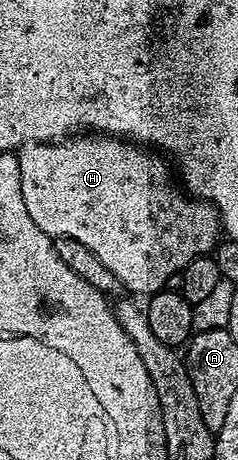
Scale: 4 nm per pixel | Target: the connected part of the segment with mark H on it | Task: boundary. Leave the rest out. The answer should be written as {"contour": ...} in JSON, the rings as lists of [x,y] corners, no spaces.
{"contour":[[[78,133],[56,143],[27,143],[16,152],[16,157],[19,161],[19,177],[23,185],[23,202],[27,204],[27,213],[31,213],[31,221],[35,221],[35,225],[39,225],[39,229],[43,229],[43,233],[52,235],[54,239],[72,237],[73,240],[87,245],[87,249],[91,249],[91,253],[95,253],[95,257],[99,257],[99,261],[103,261],[103,265],[107,265],[107,269],[111,269],[111,273],[115,273],[115,277],[119,277],[122,288],[126,292],[134,291],[134,293],[129,292],[134,296],[148,297],[164,291],[165,282],[167,277],[171,277],[171,273],[181,273],[187,264],[198,259],[200,255],[210,254],[222,238],[221,216],[217,214],[216,207],[204,199],[190,197],[178,184],[177,188],[173,184],[174,172],[171,170],[170,164],[156,150],[122,141],[112,135]]]}

